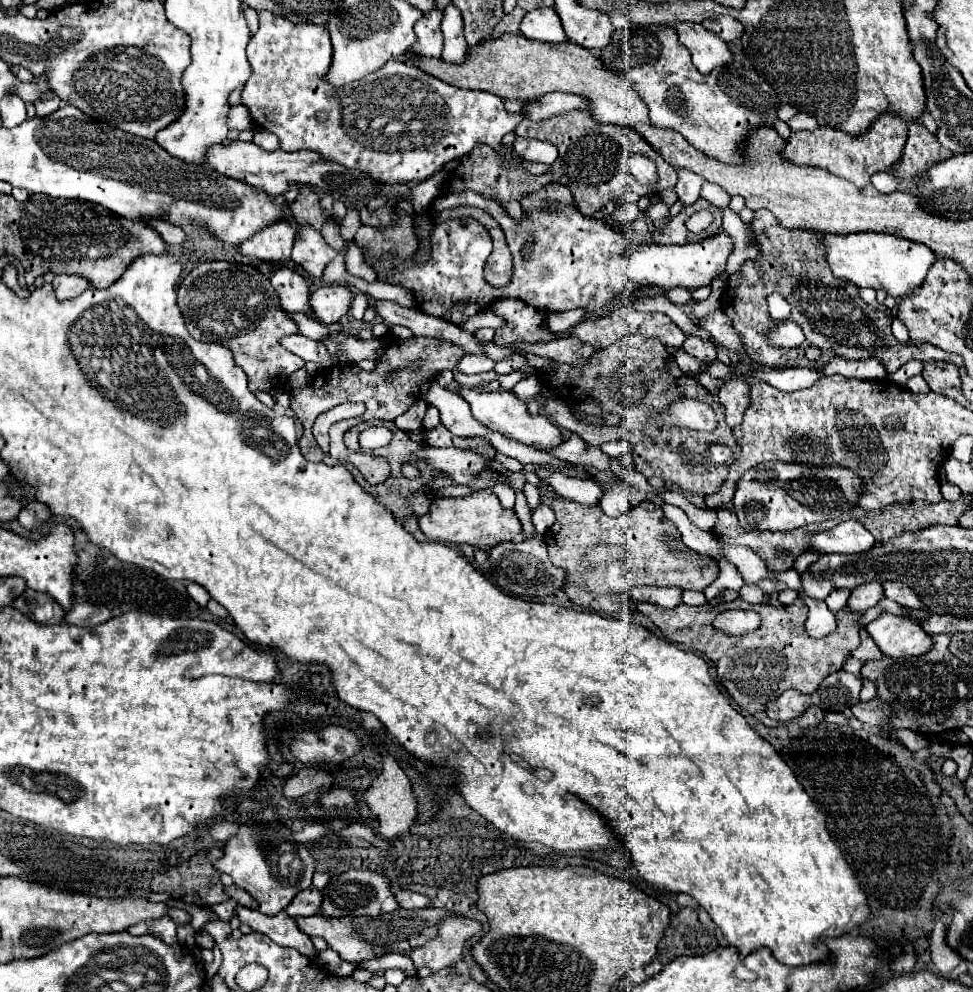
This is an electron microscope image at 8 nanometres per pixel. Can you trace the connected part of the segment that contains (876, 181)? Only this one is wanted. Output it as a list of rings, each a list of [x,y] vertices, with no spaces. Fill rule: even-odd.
[[[884,171],[884,173],[876,173],[874,177],[872,177],[872,185],[878,189],[878,191],[882,191],[882,193],[890,193],[890,191],[894,191],[896,189],[896,181],[894,181],[894,177],[888,173],[888,171]]]

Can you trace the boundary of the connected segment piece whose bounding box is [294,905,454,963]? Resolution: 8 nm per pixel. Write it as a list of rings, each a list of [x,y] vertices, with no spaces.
[[[424,907],[414,911],[396,909],[394,913],[386,913],[380,917],[342,917],[342,919],[326,919],[322,915],[312,917],[298,917],[294,919],[298,927],[306,935],[318,935],[328,941],[328,945],[340,955],[340,959],[348,963],[366,961],[378,955],[386,953],[408,953],[414,947],[422,947],[422,943],[428,943],[434,935],[438,935],[438,923],[442,919],[454,915],[454,911],[438,909],[438,907]]]

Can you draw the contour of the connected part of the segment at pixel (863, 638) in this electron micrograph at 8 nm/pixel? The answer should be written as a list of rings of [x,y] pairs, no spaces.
[[[860,629],[860,647],[856,647],[852,651],[852,655],[860,661],[868,661],[868,659],[880,659],[882,651],[878,649],[878,645],[874,643],[874,639],[868,635],[866,629]]]

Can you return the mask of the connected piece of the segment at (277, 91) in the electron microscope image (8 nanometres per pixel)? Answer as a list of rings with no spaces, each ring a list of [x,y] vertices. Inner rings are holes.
[[[260,11],[258,15],[260,29],[246,47],[252,75],[242,89],[242,103],[248,107],[250,117],[262,129],[274,133],[280,139],[280,149],[310,149],[322,155],[322,159],[340,163],[348,169],[358,169],[380,183],[420,183],[432,177],[448,161],[472,151],[476,143],[484,143],[494,149],[500,147],[500,139],[514,131],[514,127],[526,117],[534,121],[552,119],[552,115],[564,115],[576,109],[586,109],[590,105],[590,101],[582,99],[580,95],[546,93],[536,101],[524,103],[522,111],[508,113],[500,97],[492,93],[452,87],[402,59],[384,63],[384,67],[370,73],[362,81],[334,87],[332,83],[326,83],[326,71],[330,71],[332,55],[330,33],[326,27],[312,23],[290,23],[288,19],[274,17],[268,11]]]

